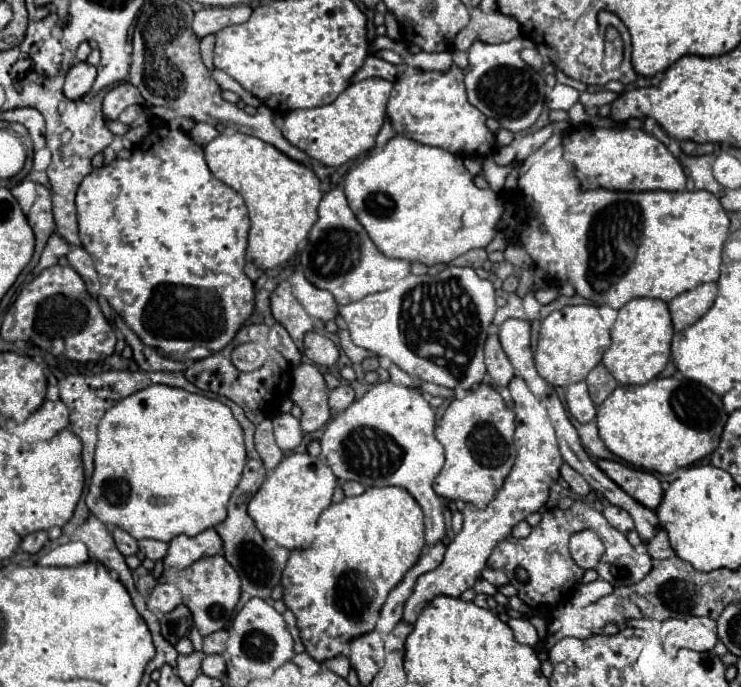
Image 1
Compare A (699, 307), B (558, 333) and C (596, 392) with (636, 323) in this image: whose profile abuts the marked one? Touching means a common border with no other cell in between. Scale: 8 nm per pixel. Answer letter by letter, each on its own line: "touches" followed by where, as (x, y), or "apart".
A: touches (670, 317)
B: touches (603, 353)
C: touches (610, 373)

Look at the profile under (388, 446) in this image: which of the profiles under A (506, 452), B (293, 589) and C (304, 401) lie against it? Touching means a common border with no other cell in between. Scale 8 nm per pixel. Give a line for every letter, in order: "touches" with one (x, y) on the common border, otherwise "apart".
A: touches (443, 463)
B: touches (413, 499)
C: touches (325, 425)

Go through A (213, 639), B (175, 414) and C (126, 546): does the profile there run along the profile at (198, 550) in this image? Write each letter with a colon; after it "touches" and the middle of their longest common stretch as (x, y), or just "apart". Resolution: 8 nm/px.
A: apart
B: touches (190, 535)
C: apart

